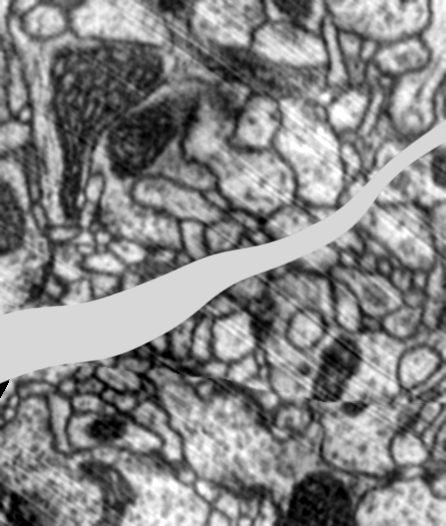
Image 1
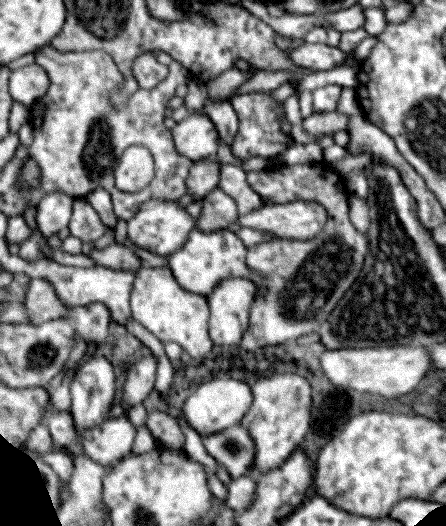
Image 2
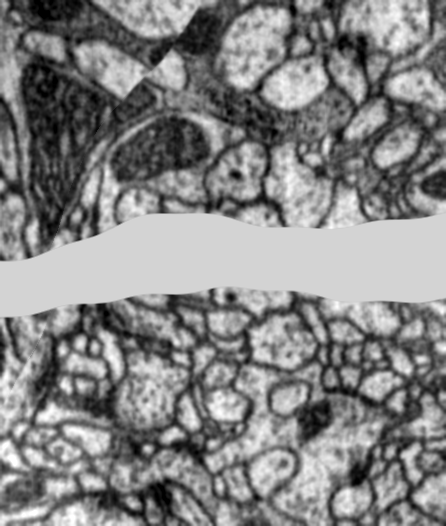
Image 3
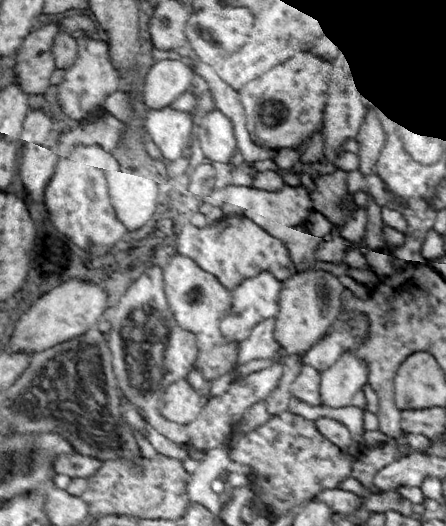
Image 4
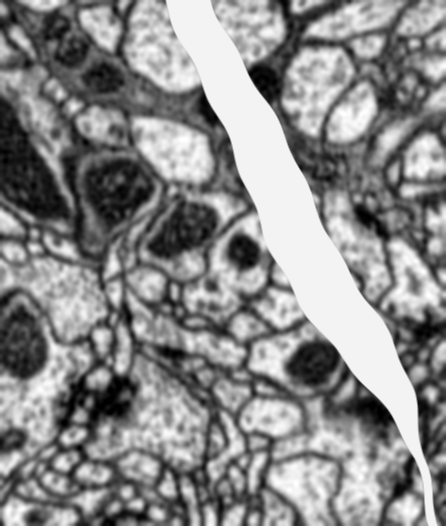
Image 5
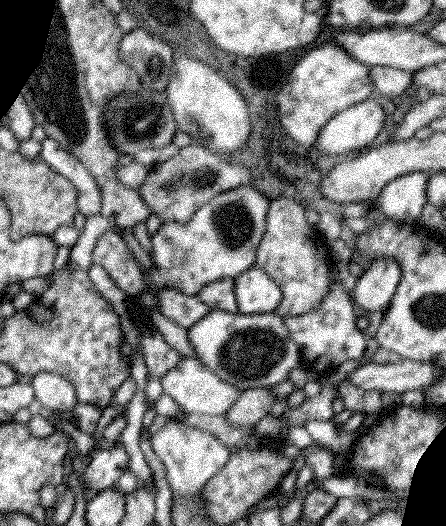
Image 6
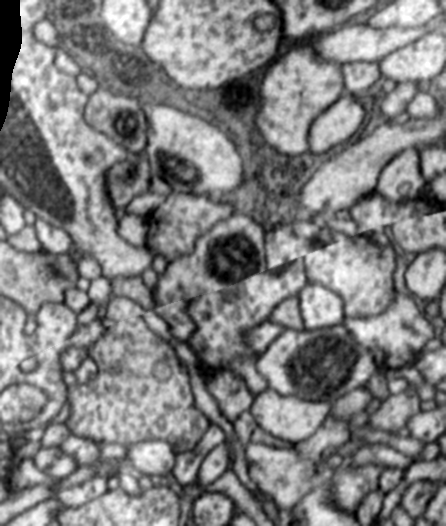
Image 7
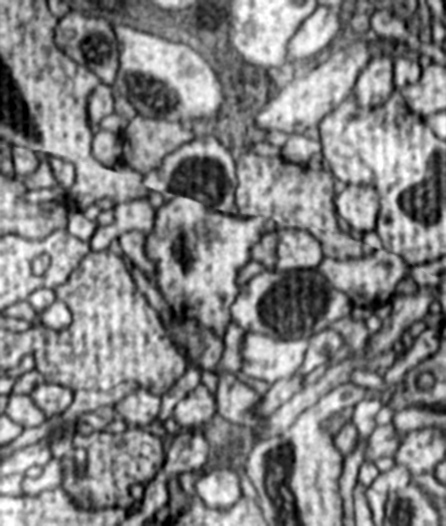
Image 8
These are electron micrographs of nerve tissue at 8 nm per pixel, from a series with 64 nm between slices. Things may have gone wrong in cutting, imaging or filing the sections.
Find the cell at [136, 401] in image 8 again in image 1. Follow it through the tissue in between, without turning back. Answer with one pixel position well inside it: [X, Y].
[118, 377]

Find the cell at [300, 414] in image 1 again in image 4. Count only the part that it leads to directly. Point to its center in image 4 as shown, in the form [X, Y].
[431, 424]

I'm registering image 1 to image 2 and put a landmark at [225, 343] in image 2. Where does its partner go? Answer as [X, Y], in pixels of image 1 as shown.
[264, 99]

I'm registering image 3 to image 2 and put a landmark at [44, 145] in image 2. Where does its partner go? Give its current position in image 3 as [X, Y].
[362, 440]

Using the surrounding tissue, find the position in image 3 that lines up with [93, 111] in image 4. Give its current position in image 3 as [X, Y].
[359, 39]

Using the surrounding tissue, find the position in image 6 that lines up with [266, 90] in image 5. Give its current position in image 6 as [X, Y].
[266, 80]

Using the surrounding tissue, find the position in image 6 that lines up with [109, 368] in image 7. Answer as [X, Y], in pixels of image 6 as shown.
[40, 302]

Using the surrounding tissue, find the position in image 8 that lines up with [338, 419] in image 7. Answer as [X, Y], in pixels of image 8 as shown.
[315, 357]

